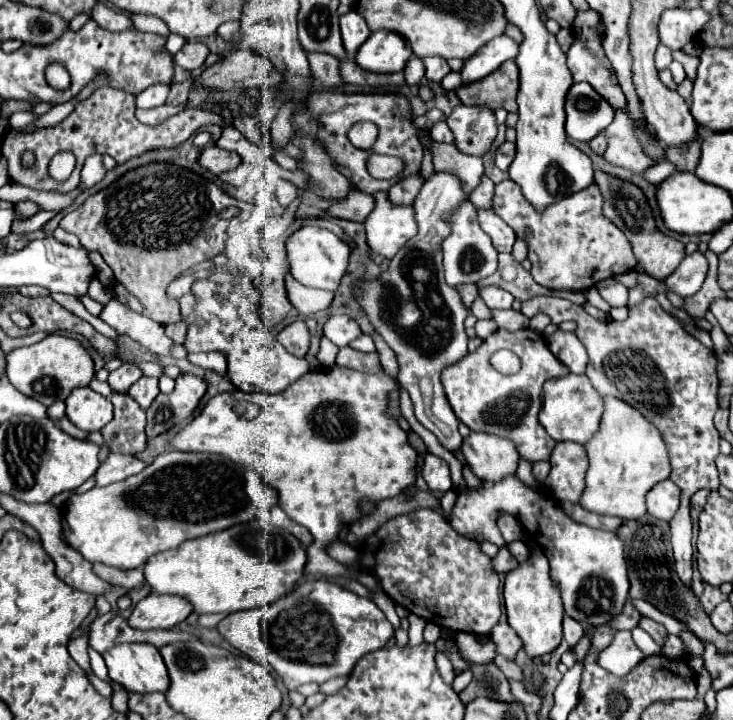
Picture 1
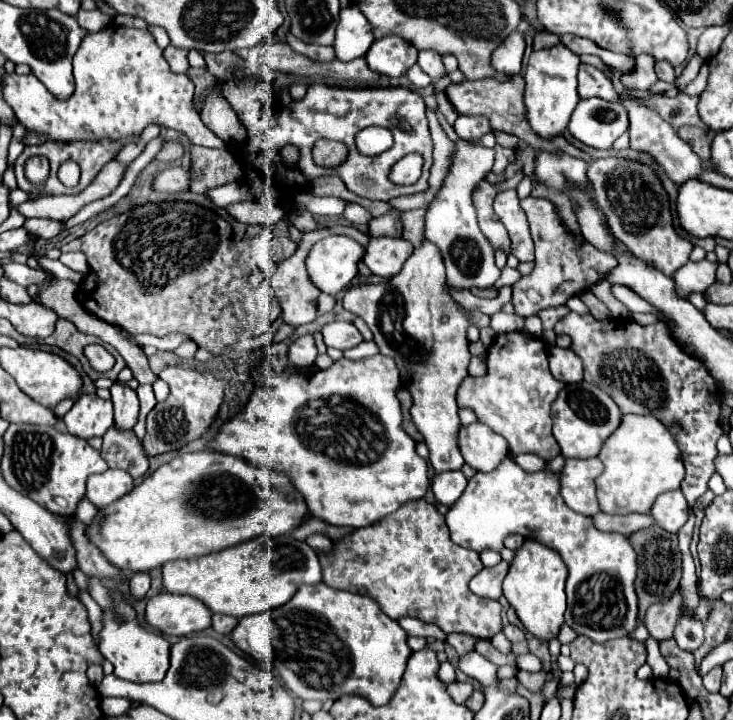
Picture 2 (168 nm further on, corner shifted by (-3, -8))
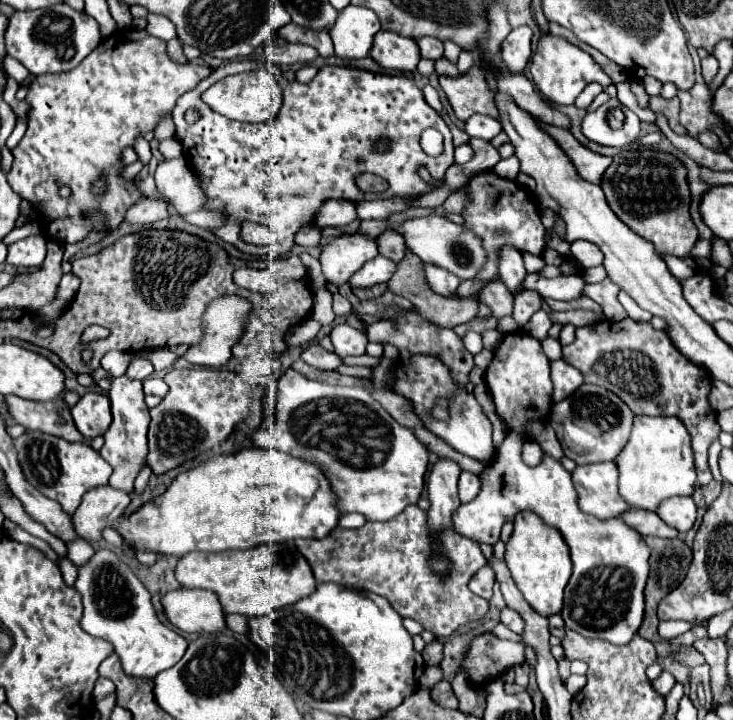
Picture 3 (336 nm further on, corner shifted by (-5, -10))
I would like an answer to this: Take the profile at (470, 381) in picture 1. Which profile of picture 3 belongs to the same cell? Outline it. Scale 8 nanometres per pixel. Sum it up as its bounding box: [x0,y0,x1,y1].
[485,333,551,433]

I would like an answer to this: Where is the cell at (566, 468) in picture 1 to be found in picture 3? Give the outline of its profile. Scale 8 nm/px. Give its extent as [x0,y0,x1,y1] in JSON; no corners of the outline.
[573,463,629,519]

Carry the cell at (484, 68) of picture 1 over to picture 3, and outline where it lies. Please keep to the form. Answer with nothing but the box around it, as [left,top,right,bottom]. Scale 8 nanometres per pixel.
[501,27,533,73]

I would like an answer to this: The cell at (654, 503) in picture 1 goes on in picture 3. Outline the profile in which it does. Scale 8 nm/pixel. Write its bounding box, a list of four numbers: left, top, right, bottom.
[657,497,695,533]

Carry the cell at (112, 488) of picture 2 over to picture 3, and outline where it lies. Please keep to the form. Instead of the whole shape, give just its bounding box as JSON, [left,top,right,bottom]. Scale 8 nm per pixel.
[71,485,129,541]

